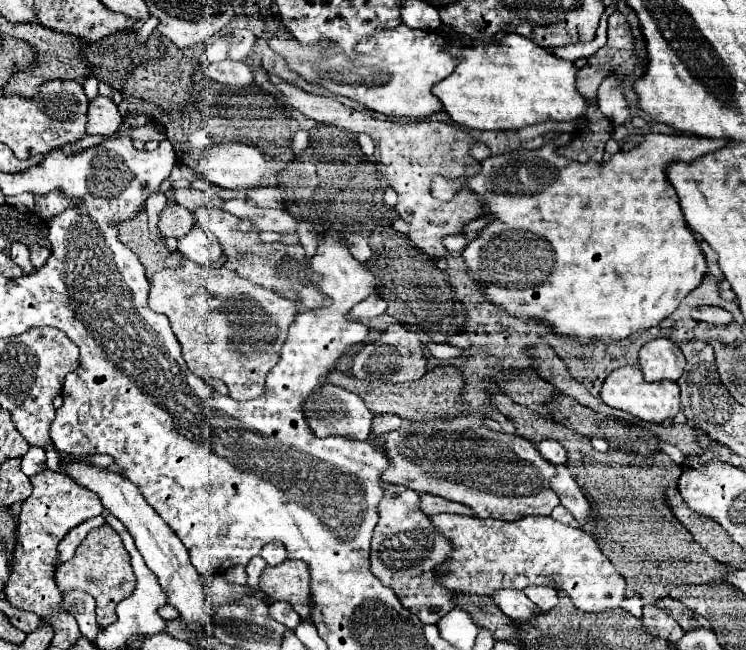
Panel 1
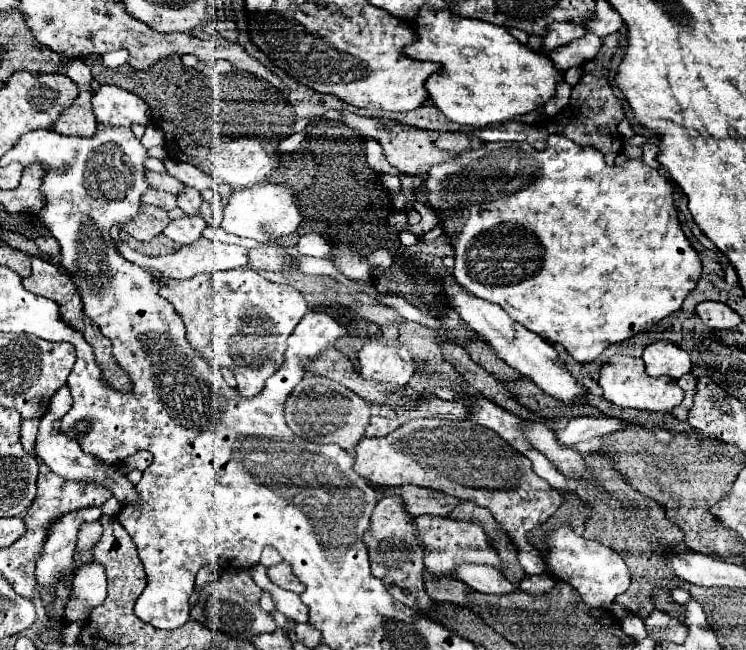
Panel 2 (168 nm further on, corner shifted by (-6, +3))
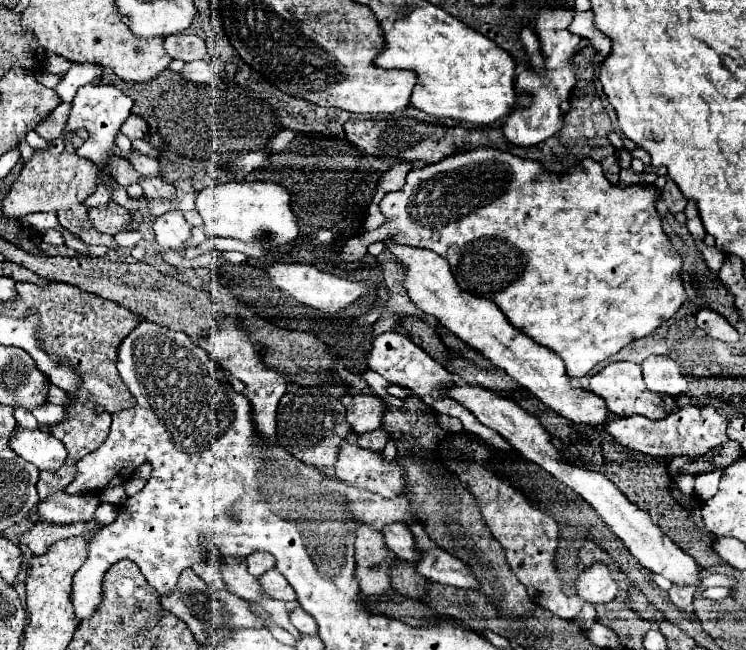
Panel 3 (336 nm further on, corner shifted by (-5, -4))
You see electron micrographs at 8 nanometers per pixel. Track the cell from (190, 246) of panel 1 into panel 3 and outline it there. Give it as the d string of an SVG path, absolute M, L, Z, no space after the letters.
M178 211L164 213L154 221L156 241L166 249L182 249L184 241L190 237L190 229L192 225L186 223L184 215Z

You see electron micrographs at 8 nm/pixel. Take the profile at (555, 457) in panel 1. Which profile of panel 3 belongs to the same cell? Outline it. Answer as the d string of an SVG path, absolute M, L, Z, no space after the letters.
M686 405L680 407L678 411L670 413L668 417L660 419L660 421L650 421L646 417L614 417L606 423L606 431L624 447L628 449L636 449L640 453L646 453L650 457L688 457L688 459L698 459L704 457L706 453L710 453L714 447L724 445L728 441L726 435L726 427L728 427L728 419L724 415L720 415L716 411L716 407L712 405Z

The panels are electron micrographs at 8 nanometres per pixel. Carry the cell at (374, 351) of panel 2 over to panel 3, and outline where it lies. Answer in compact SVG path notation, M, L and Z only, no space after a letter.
M362 391L354 395L352 405L346 411L346 421L350 421L352 433L362 435L380 429L380 419L384 409L386 409L384 399L370 391Z

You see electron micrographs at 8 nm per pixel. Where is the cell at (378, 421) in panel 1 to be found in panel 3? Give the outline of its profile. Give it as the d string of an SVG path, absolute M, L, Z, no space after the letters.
M376 429L372 433L358 437L358 445L364 449L370 449L370 451L384 451L386 441L388 441L388 433L384 429Z

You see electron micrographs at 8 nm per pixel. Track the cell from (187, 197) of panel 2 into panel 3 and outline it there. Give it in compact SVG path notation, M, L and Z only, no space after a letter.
M142 175L142 181L138 181L138 183L144 189L144 197L148 197L148 199L166 199L166 197L172 197L176 191L176 187L166 183L162 177Z

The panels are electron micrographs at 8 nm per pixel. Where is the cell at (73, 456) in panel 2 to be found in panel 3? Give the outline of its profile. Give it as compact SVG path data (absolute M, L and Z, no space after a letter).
M16 427L10 435L10 447L22 459L34 463L38 469L58 469L68 455L62 441L40 429L26 431L22 427Z

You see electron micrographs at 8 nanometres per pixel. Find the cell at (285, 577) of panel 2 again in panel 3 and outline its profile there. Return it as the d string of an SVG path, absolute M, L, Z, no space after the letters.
M278 569L266 571L258 581L260 581L262 589L266 589L268 597L274 597L280 601L296 601L294 589L290 589L290 583L286 581L286 577Z

